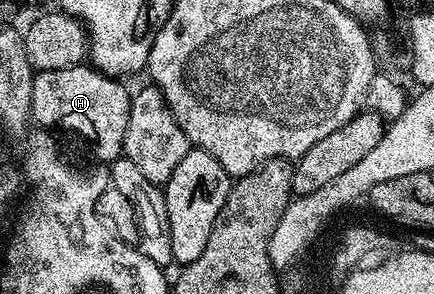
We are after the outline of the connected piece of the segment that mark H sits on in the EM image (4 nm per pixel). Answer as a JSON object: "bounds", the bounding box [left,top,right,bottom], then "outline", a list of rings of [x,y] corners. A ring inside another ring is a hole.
{"bounds":[30,63,132,160],"outline":[[[87,63],[75,64],[66,70],[36,72],[32,77],[30,117],[40,128],[61,128],[72,136],[81,136],[84,144],[100,160],[120,159],[124,150],[126,122],[130,118],[132,96],[119,79],[105,76]]]}

